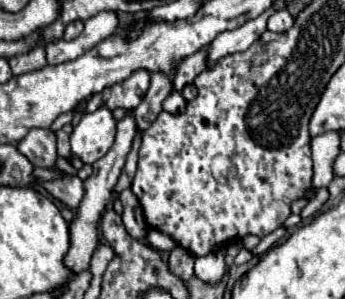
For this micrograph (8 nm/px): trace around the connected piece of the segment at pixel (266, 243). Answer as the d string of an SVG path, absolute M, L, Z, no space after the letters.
M283 227L275 229L271 235L263 237L263 239L261 239L261 243L259 243L255 249L251 249L251 253L253 253L253 255L257 255L257 257L259 257L259 255L263 255L263 253L265 253L265 251L269 251L269 249L271 249L271 247L273 247L273 245L283 237L283 235L285 235L285 229L283 229Z

